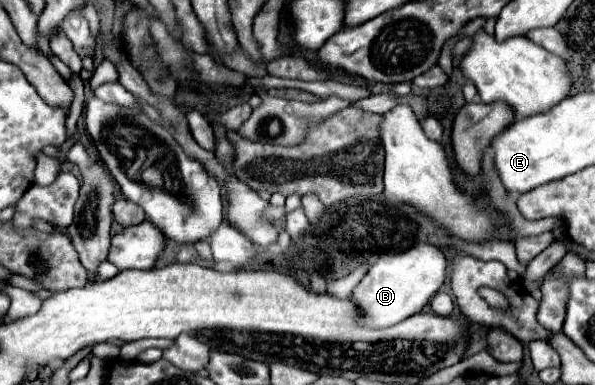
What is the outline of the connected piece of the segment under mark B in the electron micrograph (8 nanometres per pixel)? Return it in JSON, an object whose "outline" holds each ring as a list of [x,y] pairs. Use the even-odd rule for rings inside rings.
{"outline":[[[415,243],[407,251],[387,251],[367,271],[363,281],[351,293],[351,299],[363,311],[365,327],[391,327],[415,313],[419,313],[445,281],[447,257],[431,243]]]}

